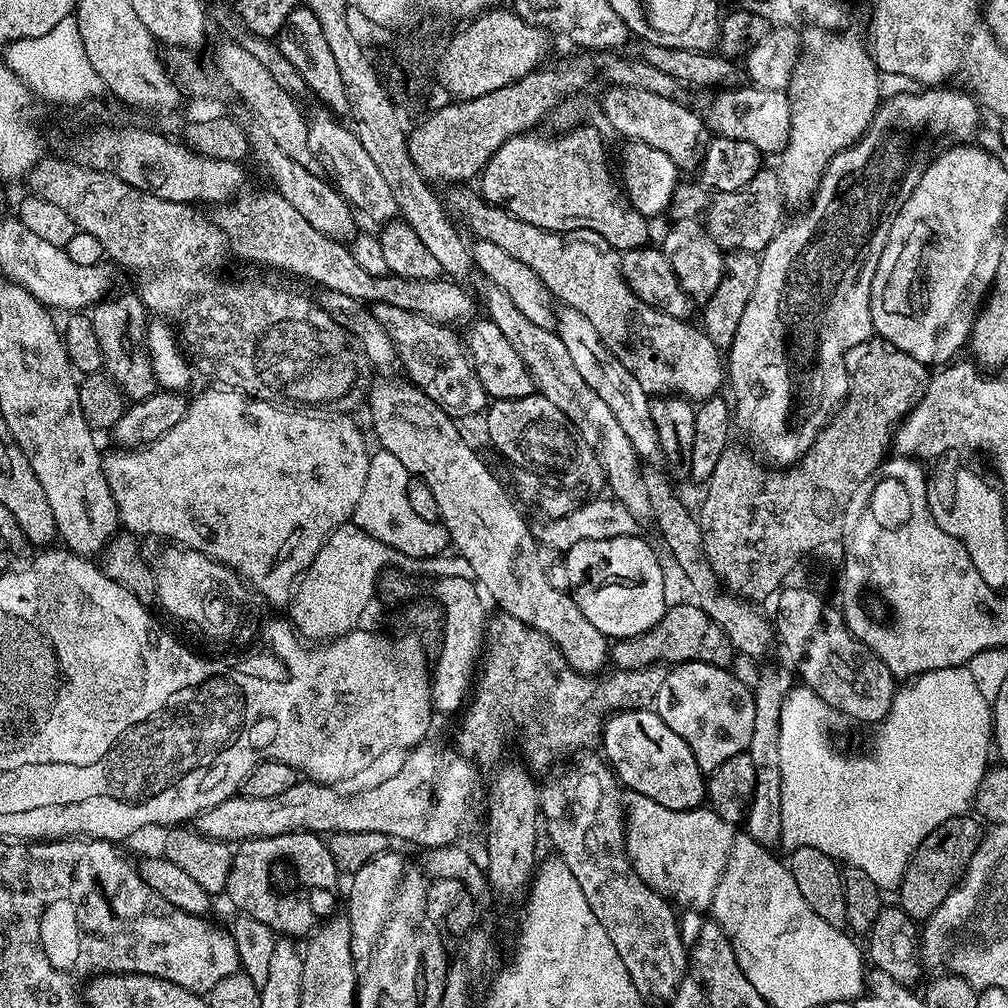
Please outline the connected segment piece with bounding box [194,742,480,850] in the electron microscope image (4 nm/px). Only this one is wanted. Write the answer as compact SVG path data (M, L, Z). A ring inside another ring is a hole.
M431 742L417 744L401 760L404 761L393 776L388 776L381 784L376 784L373 788L364 788L353 796L343 796L340 793L343 791L337 790L331 784L317 784L315 780L304 778L290 786L290 790L274 794L274 798L254 798L243 794L226 798L218 802L218 806L210 806L195 817L194 827L204 836L220 840L229 846L239 845L246 840L270 838L291 832L381 832L390 838L396 839L397 836L400 840L421 844L424 850L457 843L468 824L468 819L472 816L472 799L476 796L476 783L480 780L479 774L476 773L477 765L455 747L443 748L442 745Z

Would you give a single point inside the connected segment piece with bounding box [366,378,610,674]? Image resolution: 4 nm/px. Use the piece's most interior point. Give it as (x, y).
(484, 526)

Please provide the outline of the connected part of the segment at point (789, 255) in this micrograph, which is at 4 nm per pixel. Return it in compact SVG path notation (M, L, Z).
M928 86L923 90L916 90L920 92L904 92L901 96L890 97L889 100L887 97L874 114L868 133L857 144L844 148L828 163L828 168L825 170L823 178L820 179L820 184L807 207L799 214L793 215L796 217L792 221L789 219L777 232L775 238L765 246L764 251L759 253L760 269L758 270L758 282L754 285L754 295L751 296L750 303L746 305L746 310L742 310L742 322L738 322L738 334L734 334L734 342L726 352L726 380L730 388L732 384L733 397L731 396L731 399L734 401L735 427L738 426L742 431L748 432L749 438L752 439L753 446L751 445L751 447L757 453L765 452L776 463L773 465L791 466L797 460L801 460L812 449L813 442L816 441L818 434L828 423L830 419L828 407L832 403L835 405L837 401L842 402L847 399L850 377L848 368L844 364L844 357L854 346L873 339L870 290L872 289L874 270L878 270L878 258L882 258L886 238L890 238L890 226L894 226L894 218L898 218L898 210L902 210L906 198L910 198L910 194L914 194L914 186L918 186L922 174L932 163L937 149L943 144L948 146L967 144L973 139L972 135L980 128L980 115L982 115L980 105L967 91L961 90L959 87L956 87L957 89L952 87L956 86Z

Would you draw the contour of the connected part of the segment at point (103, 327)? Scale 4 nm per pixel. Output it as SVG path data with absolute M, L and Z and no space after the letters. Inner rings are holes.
M139 295L114 296L101 300L90 312L98 346L102 346L103 371L124 391L129 401L145 400L158 390L154 366L145 344L150 316Z

